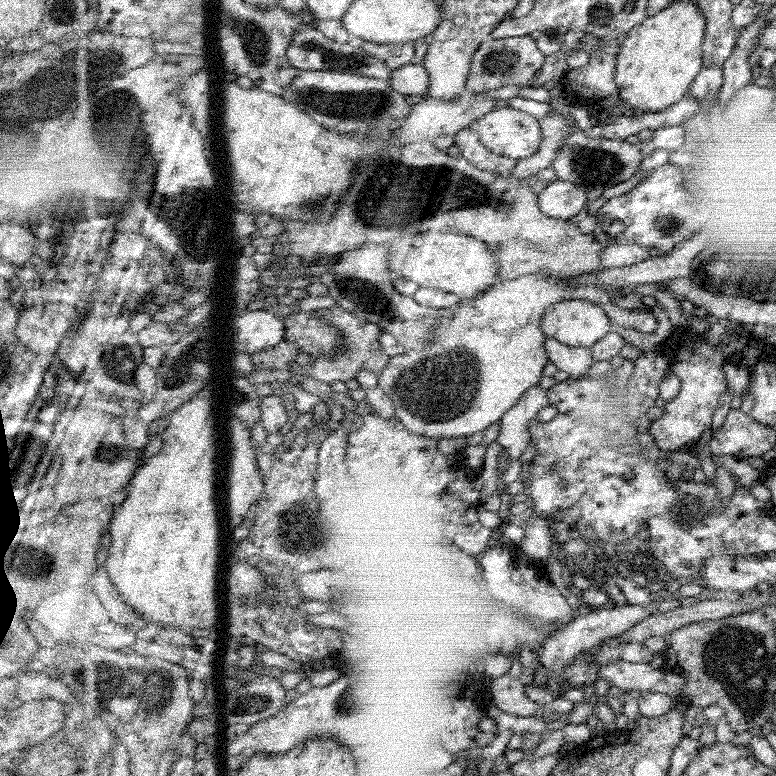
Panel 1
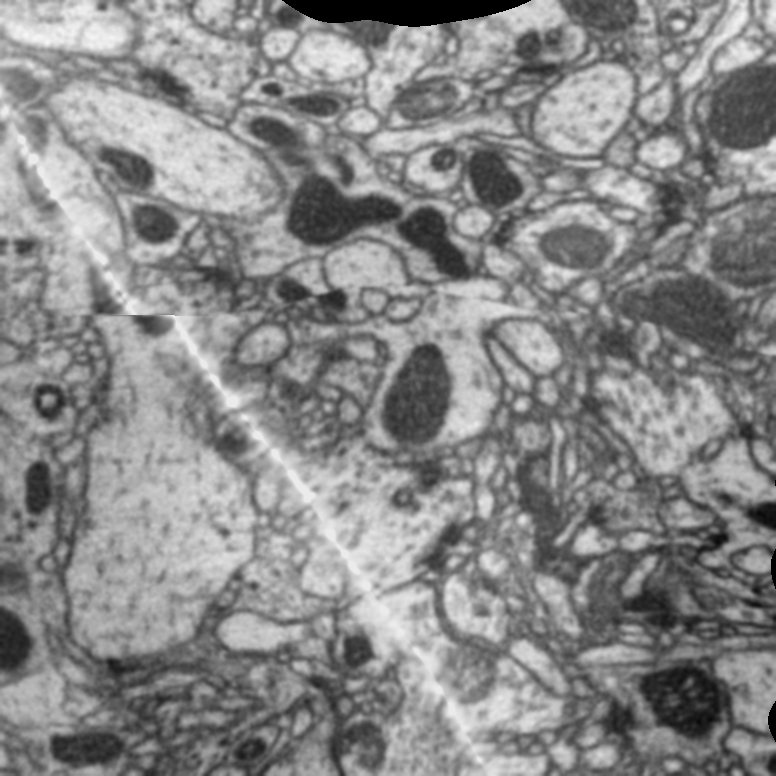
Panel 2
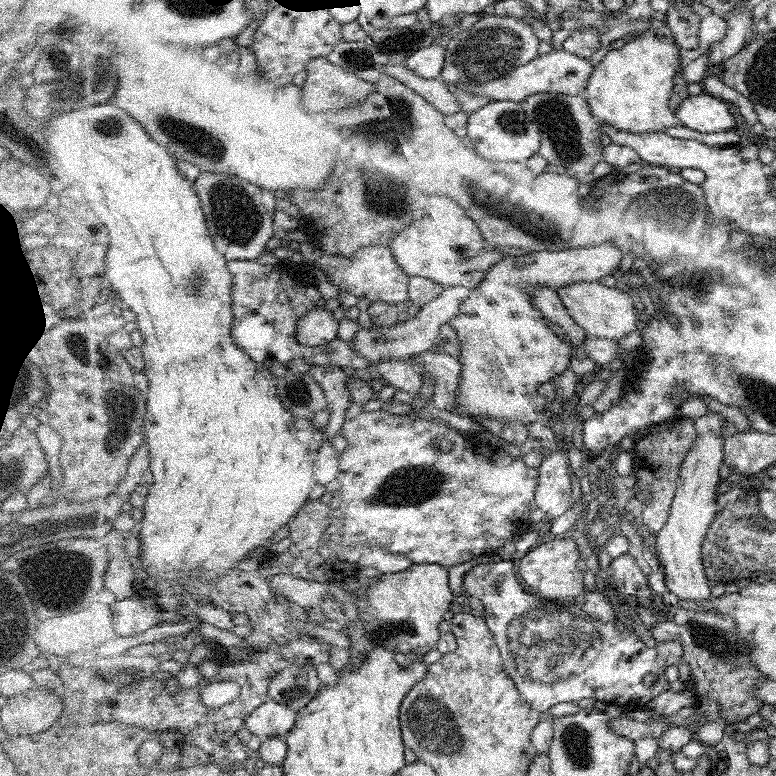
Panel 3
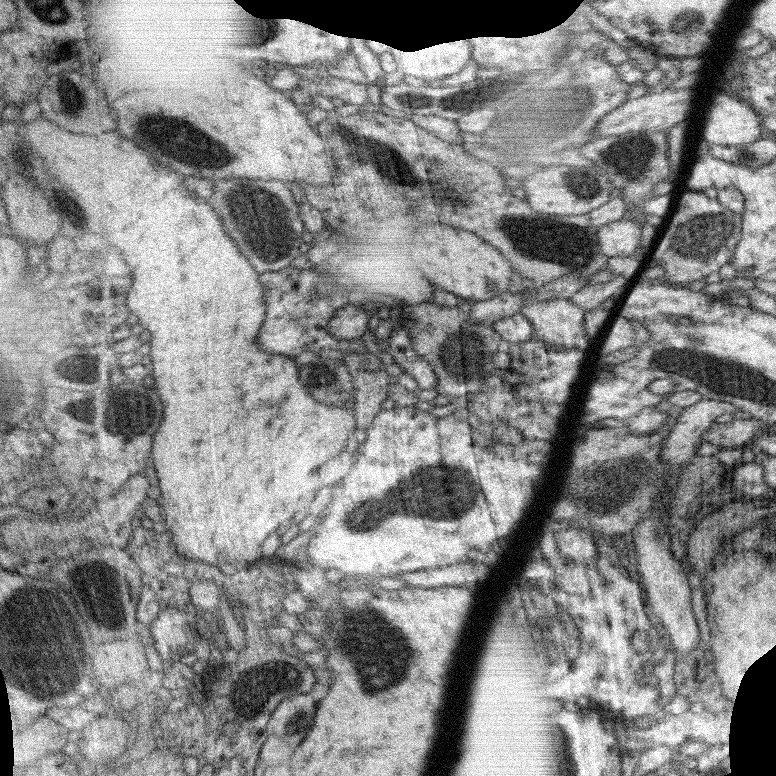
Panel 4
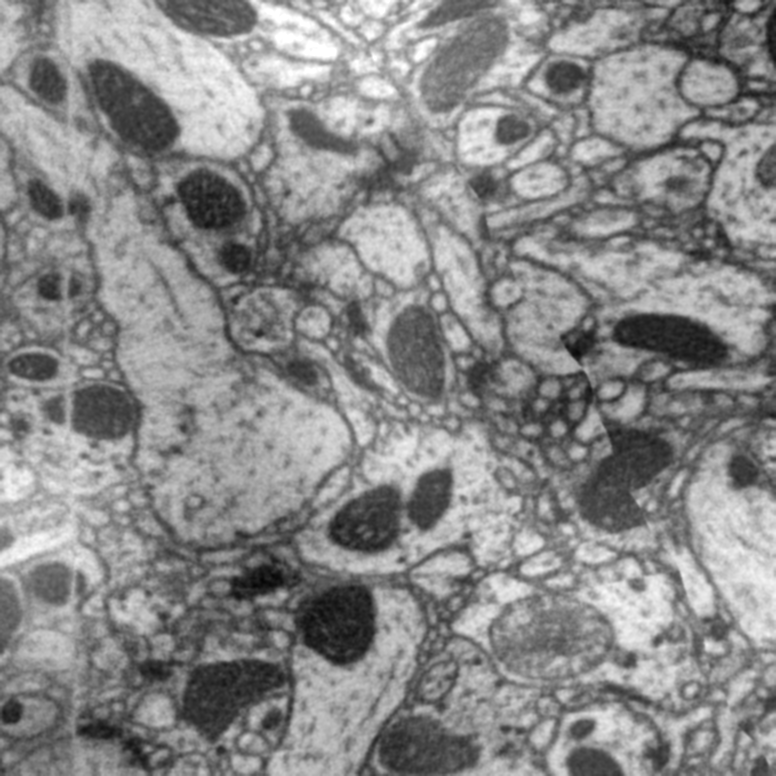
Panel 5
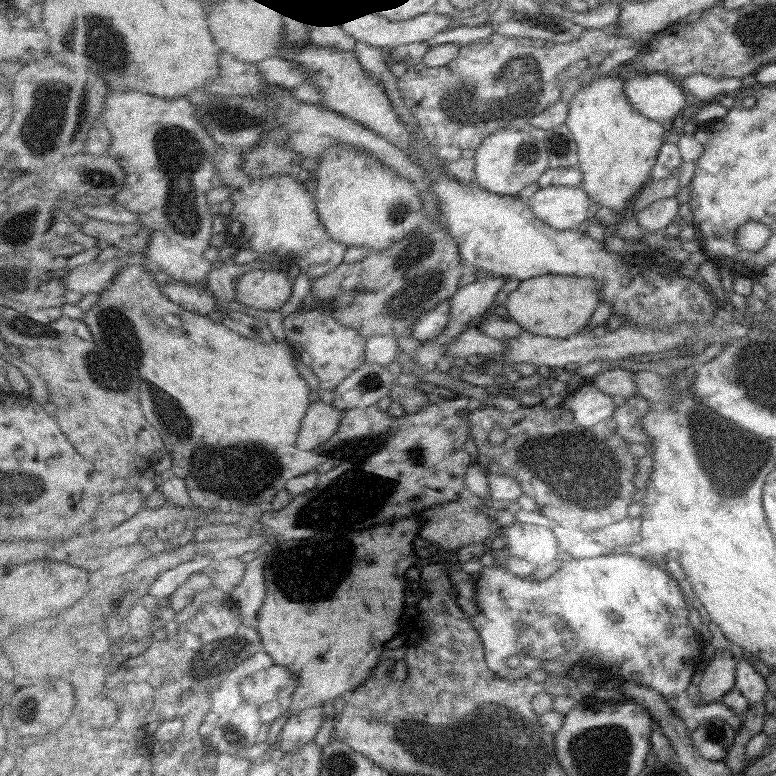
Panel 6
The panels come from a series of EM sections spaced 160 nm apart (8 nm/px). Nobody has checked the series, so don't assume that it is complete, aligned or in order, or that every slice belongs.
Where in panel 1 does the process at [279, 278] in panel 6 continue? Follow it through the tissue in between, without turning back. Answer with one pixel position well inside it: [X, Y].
[255, 331]

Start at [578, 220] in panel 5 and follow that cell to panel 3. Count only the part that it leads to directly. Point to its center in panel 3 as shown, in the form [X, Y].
[499, 341]

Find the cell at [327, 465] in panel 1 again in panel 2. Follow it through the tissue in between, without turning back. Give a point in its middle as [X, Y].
[321, 578]

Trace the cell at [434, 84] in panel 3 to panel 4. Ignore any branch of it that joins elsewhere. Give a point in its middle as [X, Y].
[446, 130]

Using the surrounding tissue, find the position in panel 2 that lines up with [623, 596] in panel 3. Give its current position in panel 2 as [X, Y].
[540, 622]

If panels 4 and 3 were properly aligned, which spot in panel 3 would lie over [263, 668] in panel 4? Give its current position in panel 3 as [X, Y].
[256, 639]

